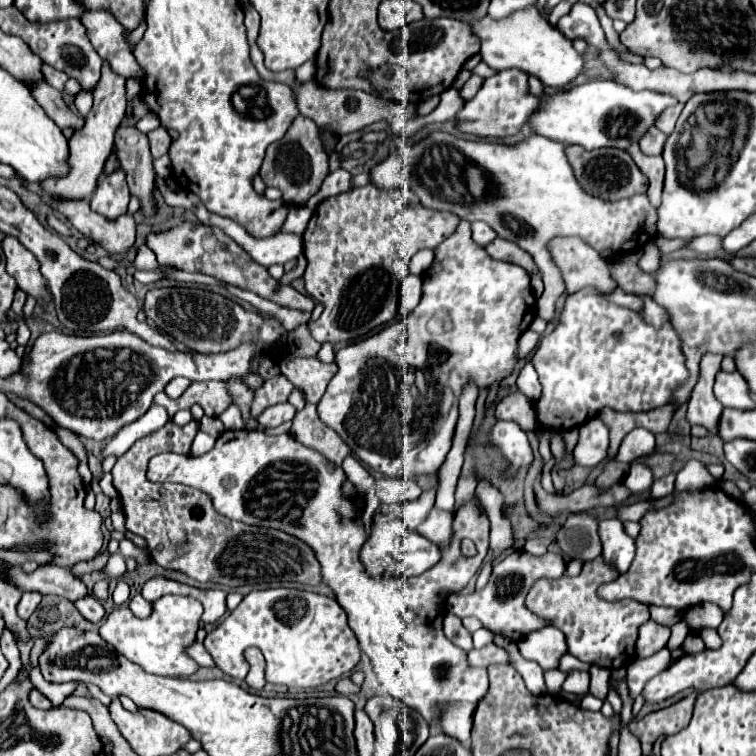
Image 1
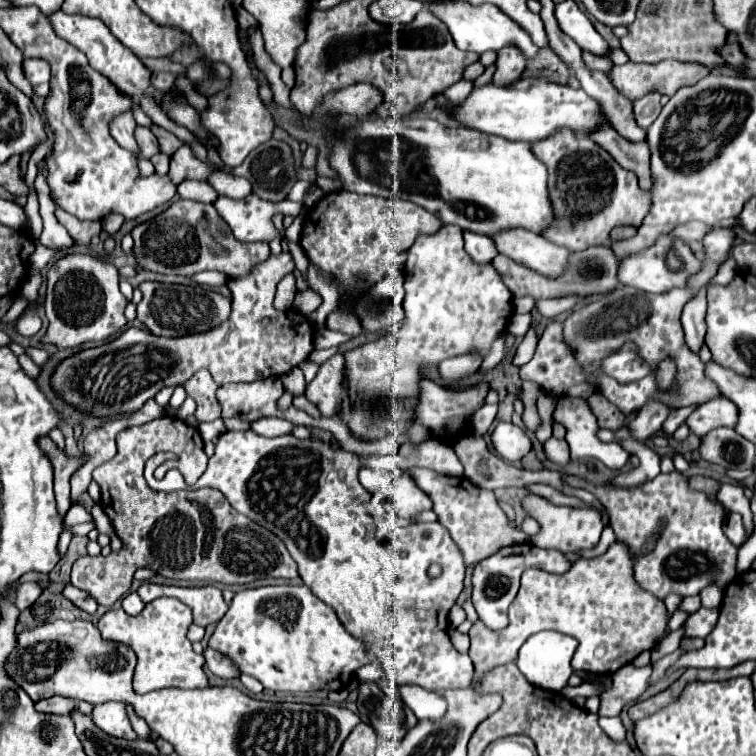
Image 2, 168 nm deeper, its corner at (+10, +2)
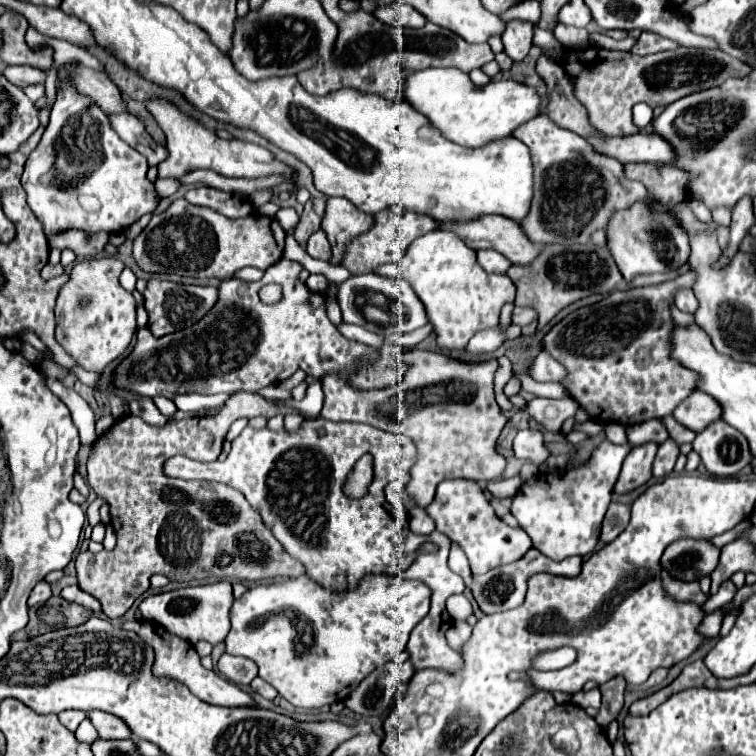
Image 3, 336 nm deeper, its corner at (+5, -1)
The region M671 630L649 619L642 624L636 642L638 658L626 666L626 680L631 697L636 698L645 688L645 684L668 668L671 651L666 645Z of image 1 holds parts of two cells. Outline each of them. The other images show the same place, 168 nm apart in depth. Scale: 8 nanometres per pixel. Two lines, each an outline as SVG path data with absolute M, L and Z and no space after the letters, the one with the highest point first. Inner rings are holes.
M653 619L642 624L636 642L638 658L648 658L659 652L661 648L666 648L670 635L671 630L668 627L657 624Z
M661 648L656 654L648 658L637 658L626 666L626 680L631 697L636 698L645 688L645 684L668 668L671 651Z

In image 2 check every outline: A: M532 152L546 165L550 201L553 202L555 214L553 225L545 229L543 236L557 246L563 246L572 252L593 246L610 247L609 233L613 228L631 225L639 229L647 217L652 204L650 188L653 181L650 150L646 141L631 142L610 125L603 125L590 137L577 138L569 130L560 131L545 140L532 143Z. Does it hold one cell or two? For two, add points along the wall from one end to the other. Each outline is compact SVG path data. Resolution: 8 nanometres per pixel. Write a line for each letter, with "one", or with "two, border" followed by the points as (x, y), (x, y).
A: two, border (590, 136), (620, 165), (629, 169), (636, 176), (637, 184), (642, 189), (649, 191)

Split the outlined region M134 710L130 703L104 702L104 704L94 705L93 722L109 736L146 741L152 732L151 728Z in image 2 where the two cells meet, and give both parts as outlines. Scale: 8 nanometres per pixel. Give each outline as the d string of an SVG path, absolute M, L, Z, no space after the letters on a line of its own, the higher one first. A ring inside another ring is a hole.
M117 701L94 705L92 710L93 722L109 736L135 741L139 736L129 722L125 706L126 703Z
M126 703L125 710L127 711L127 717L129 719L130 724L133 727L133 730L137 732L137 736L139 736L139 740L146 741L151 734L151 728L149 728L148 724L140 718L136 713L135 709L130 703Z

